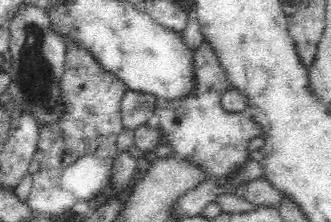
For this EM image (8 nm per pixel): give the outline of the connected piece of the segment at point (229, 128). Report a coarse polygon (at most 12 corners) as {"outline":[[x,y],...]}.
{"outline":[[214,49],[194,50],[197,91],[156,99],[155,124],[175,156],[233,185],[261,128],[225,111]]}

